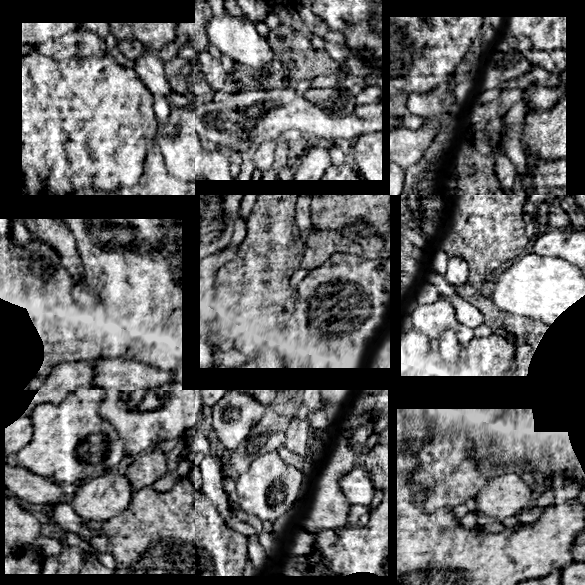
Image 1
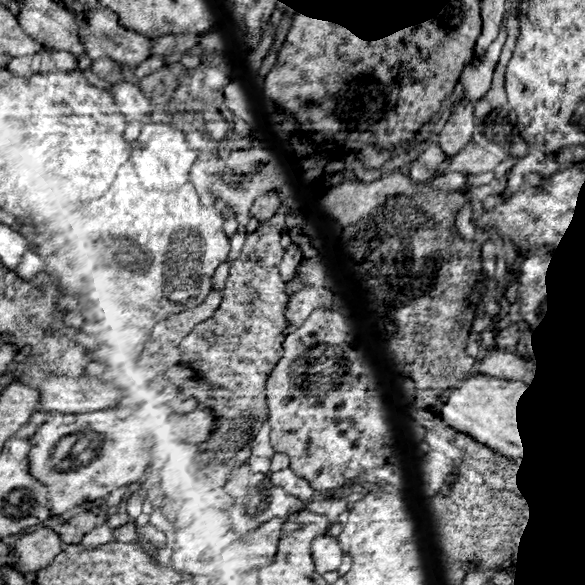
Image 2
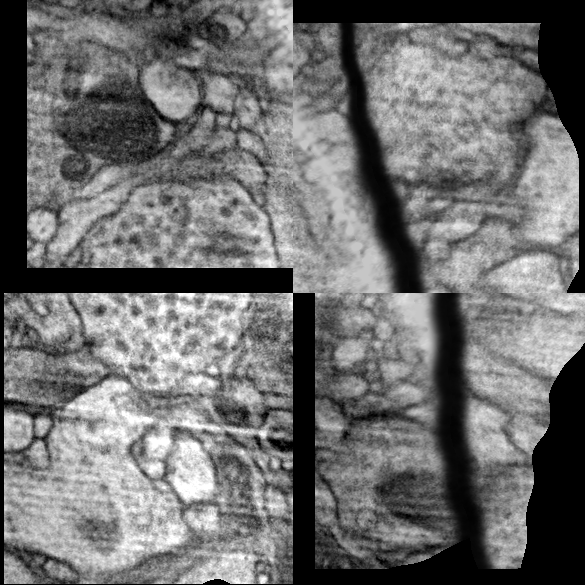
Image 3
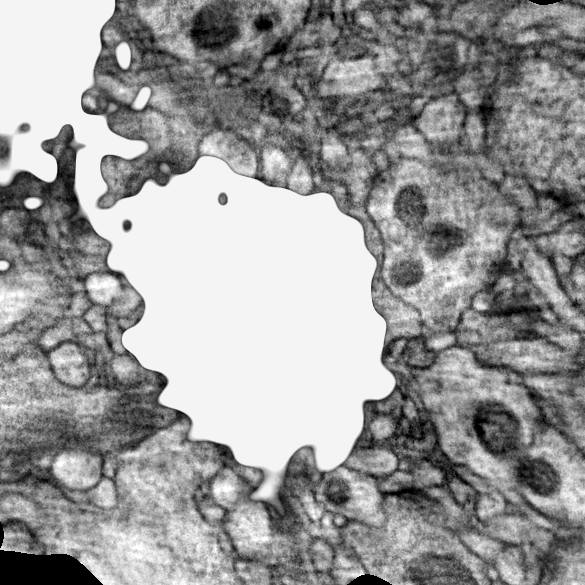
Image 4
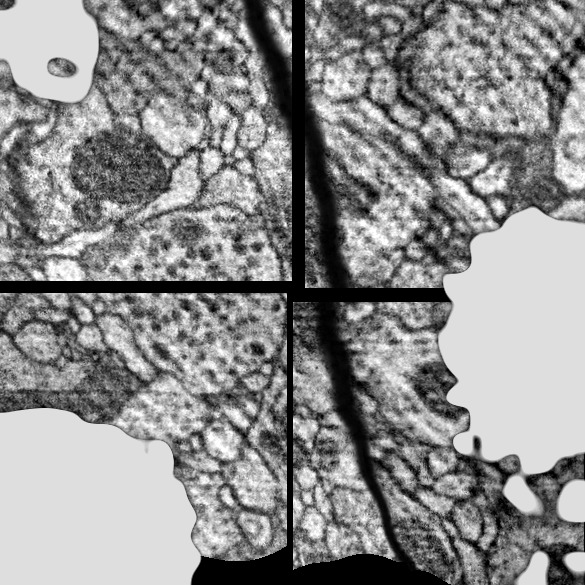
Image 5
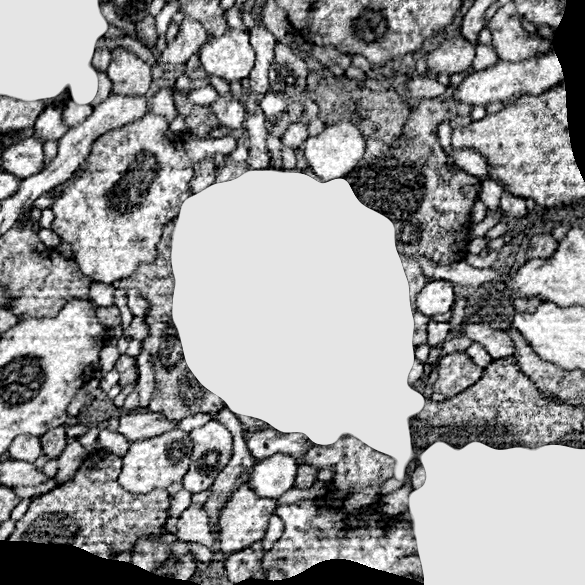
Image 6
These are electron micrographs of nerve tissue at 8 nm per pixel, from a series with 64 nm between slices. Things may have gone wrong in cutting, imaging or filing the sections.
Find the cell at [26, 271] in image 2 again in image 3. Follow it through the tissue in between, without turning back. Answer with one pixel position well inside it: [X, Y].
[435, 248]

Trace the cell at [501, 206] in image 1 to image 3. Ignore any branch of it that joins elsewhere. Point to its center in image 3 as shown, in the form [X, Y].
[83, 112]

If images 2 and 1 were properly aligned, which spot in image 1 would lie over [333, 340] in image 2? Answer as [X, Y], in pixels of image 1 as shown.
[348, 279]

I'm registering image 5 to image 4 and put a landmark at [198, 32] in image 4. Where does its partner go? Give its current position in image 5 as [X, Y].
[129, 1]

